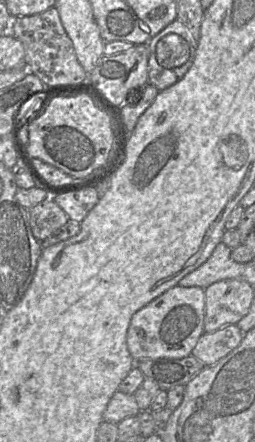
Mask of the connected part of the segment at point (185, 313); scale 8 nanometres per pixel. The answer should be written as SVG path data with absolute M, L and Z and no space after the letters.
M180 285L174 286L164 292L159 297L152 300L149 304L138 310L131 318L130 325L127 331L127 345L129 352L134 358L134 366L136 361L141 359L151 359L151 358L184 358L191 355L196 343L204 331L204 317L205 317L205 291L201 287L181 287Z

